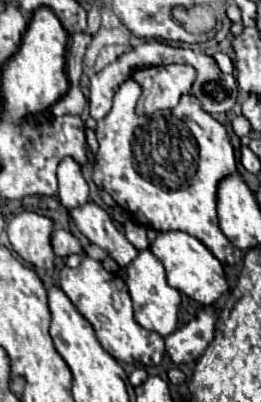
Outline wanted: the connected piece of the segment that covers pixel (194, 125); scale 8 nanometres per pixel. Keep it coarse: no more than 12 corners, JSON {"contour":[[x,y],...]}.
{"contour":[[125,80],[97,122],[93,182],[135,222],[225,264],[227,130],[187,94],[137,116]]}

